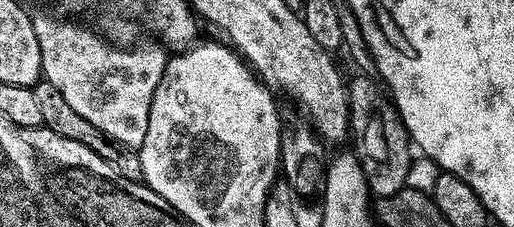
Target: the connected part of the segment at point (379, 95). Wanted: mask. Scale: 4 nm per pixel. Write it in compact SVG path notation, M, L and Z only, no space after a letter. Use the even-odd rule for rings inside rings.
M356 76L353 82L351 79L347 83L347 88L350 138L356 141L354 153L366 176L369 191L376 198L394 196L394 192L405 189L406 172L414 157L408 129L404 127L391 97L375 77Z

